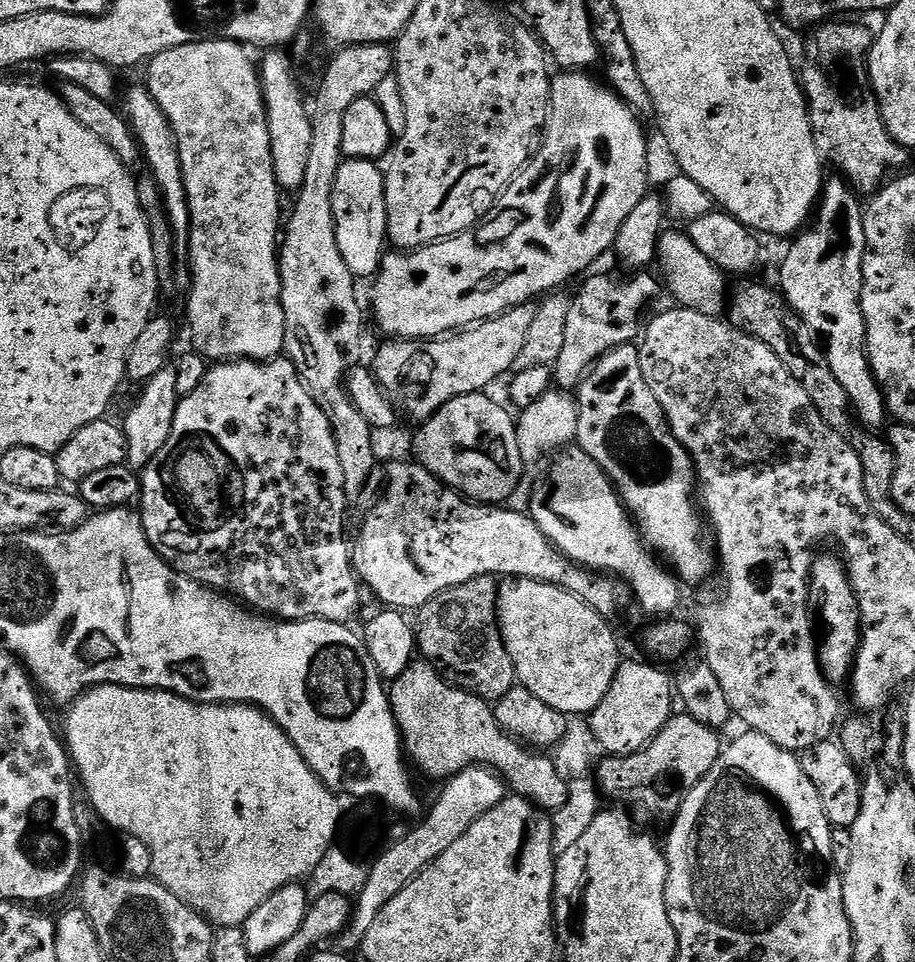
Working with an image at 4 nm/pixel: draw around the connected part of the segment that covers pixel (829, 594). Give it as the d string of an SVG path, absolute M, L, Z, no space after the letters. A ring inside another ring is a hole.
M837 555L822 556L813 561L810 596L815 603L817 600L824 607L824 640L822 636L822 643L818 648L820 669L824 672L825 679L839 686L843 680L845 683L849 679L858 659L862 621L860 607L856 605L856 595L843 559Z

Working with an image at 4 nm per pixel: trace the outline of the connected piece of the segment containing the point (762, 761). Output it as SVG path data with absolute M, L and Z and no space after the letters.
M754 734L754 742L750 742L748 748L750 748L750 752L746 754L748 756L746 762L750 764L748 774L754 776L760 782L760 786L768 790L768 794L778 796L784 802L784 806L788 808L788 812L796 824L796 830L802 832L804 846L812 848L820 856L834 854L832 823L826 818L822 798L818 798L818 790L814 790L814 782L810 782L810 778L806 778L801 757L797 753L788 751L787 748L780 748L774 741L759 734Z

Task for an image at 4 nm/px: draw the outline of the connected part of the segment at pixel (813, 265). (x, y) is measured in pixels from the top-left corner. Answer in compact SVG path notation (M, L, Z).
M843 178L825 179L824 190L820 194L818 201L818 207L814 213L814 219L811 221L810 226L805 227L803 231L799 233L791 241L792 249L788 252L788 257L780 264L780 285L778 285L779 291L782 293L789 309L795 315L799 316L802 323L808 327L812 332L815 343L821 344L824 347L824 356L822 355L823 363L834 374L834 378L838 380L842 386L842 390L846 390L848 400L852 404L853 413L858 417L865 429L876 430L876 427L884 420L884 408L886 409L886 393L878 383L877 373L874 371L869 353L866 351L866 345L868 344L868 325L864 322L864 251L866 250L866 230L864 229L864 213L865 209L862 207L862 200L859 195L850 187L847 180Z

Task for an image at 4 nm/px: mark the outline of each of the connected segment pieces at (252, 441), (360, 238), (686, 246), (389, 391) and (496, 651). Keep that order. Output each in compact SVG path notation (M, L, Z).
M277 358L271 362L237 360L209 367L201 384L177 403L174 426L162 455L155 456L143 469L138 515L144 524L146 538L158 555L197 584L227 594L268 618L283 621L329 620L347 625L360 608L362 593L361 581L352 567L349 541L344 541L344 511L348 503L350 497L344 491L342 458L338 458L338 442L332 429L332 419L322 410L320 401L312 395L308 385L301 380L296 365L287 358Z
M345 159L338 170L338 178L334 178L334 194L332 209L334 210L334 226L338 238L338 250L348 267L353 270L379 265L384 244L388 240L388 211L386 210L386 194L384 193L384 172L379 163L371 160Z
M668 230L668 231L665 231L663 233L663 235L661 235L660 246L658 249L658 265L659 264L660 264L660 272L661 272L661 273L659 272L659 275L662 277L663 283L666 285L666 288L667 288L666 283L668 283L668 288L670 291L672 291L673 298L676 299L673 301L675 301L675 303L677 305L679 305L679 307L692 308L695 312L701 312L702 314L706 314L707 316L715 316L715 317L719 317L721 315L721 313L723 313L725 311L726 297L729 295L729 292L730 292L730 287L728 288L727 282L724 281L724 280L727 280L725 273L721 272L719 266L716 263L714 263L714 261L706 258L702 254L702 252L700 250L698 250L698 248L696 246L694 246L692 240L689 239L689 237L683 231L671 232L671 230Z
M473 329L437 338L429 342L386 342L376 352L376 361L370 364L377 384L384 390L384 395L392 401L401 413L412 420L423 422L429 420L446 402L459 396L474 396L488 390L499 376L513 371L514 361L520 356L527 336L524 332L502 332L502 334L475 334Z
M495 579L471 580L438 594L419 613L420 628L415 629L419 655L433 668L446 671L448 683L480 700L501 700L512 688L517 687L514 662L500 636L496 618Z

